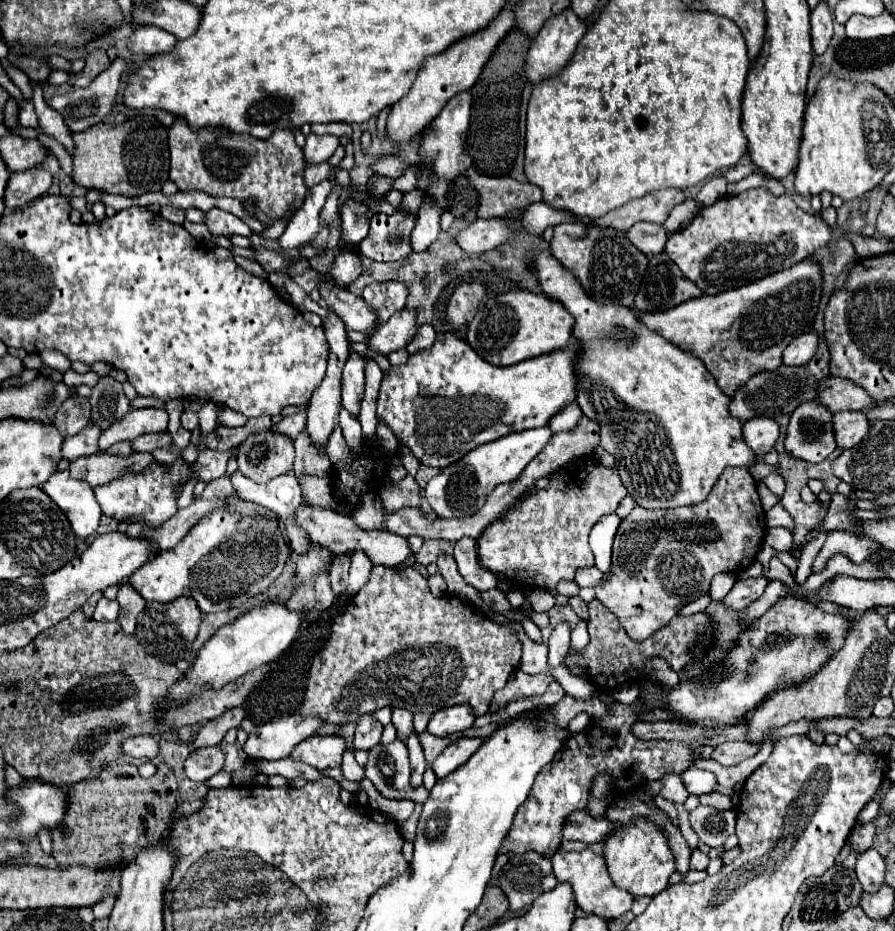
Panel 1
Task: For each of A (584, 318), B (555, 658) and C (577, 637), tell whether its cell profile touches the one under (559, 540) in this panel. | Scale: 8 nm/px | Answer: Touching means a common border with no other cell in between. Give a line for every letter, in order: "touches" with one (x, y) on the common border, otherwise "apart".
A: touches (621, 481)
B: apart
C: apart

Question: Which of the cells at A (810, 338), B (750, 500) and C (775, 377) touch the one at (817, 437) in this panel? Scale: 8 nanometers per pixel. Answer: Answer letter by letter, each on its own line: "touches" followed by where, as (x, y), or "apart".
A: apart
B: apart
C: touches (799, 405)

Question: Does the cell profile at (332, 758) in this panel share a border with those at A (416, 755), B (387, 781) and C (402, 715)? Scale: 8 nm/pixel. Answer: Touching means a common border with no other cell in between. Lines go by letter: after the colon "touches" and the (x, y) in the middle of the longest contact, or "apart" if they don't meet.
A: apart
B: apart
C: apart

